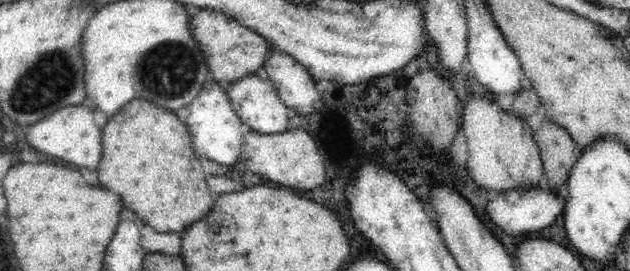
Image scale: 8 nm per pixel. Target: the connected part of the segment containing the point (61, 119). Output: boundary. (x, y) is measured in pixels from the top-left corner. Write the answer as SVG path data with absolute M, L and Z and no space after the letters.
M67 106L61 108L49 116L45 116L41 122L25 128L25 138L39 152L45 152L49 156L59 158L79 166L79 168L89 168L95 170L101 161L101 128L95 124L93 112L87 110L85 106Z

